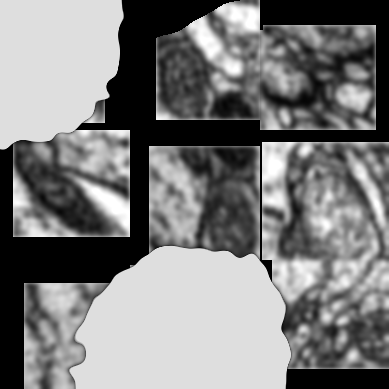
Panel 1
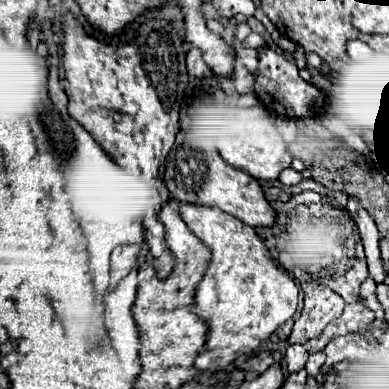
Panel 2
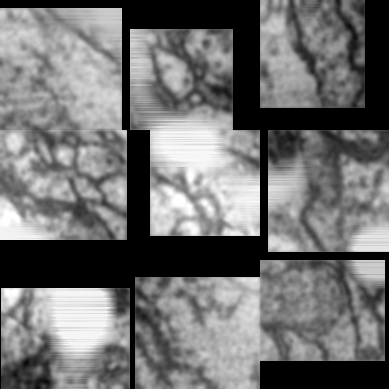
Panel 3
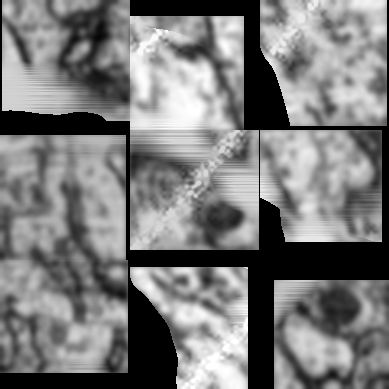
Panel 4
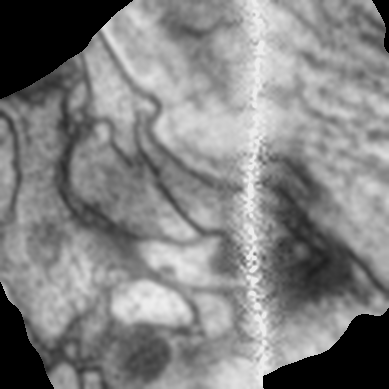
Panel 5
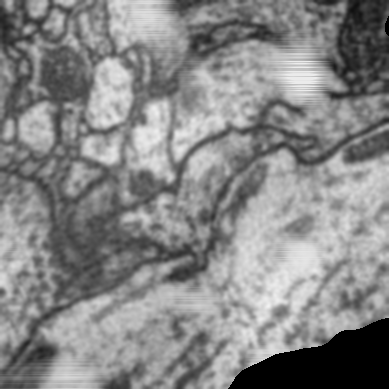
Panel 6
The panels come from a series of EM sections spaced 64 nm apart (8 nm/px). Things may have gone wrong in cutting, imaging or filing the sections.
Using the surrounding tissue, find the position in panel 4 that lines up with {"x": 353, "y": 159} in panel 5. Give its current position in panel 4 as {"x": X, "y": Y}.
{"x": 215, "y": 271}

